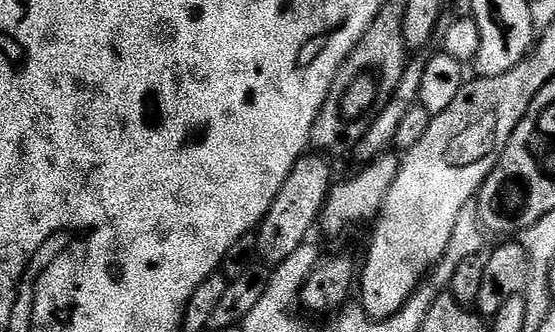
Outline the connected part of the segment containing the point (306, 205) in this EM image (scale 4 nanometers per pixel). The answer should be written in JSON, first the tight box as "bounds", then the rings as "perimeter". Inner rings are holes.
{"bounds":[257,156,331,267],"perimeter":[[[304,156],[293,168],[293,172],[285,180],[277,200],[269,208],[267,215],[257,227],[259,234],[259,254],[268,262],[268,267],[280,266],[297,248],[308,241],[307,233],[320,221],[323,207],[327,204],[327,195],[331,192],[331,166],[323,158]]]}

